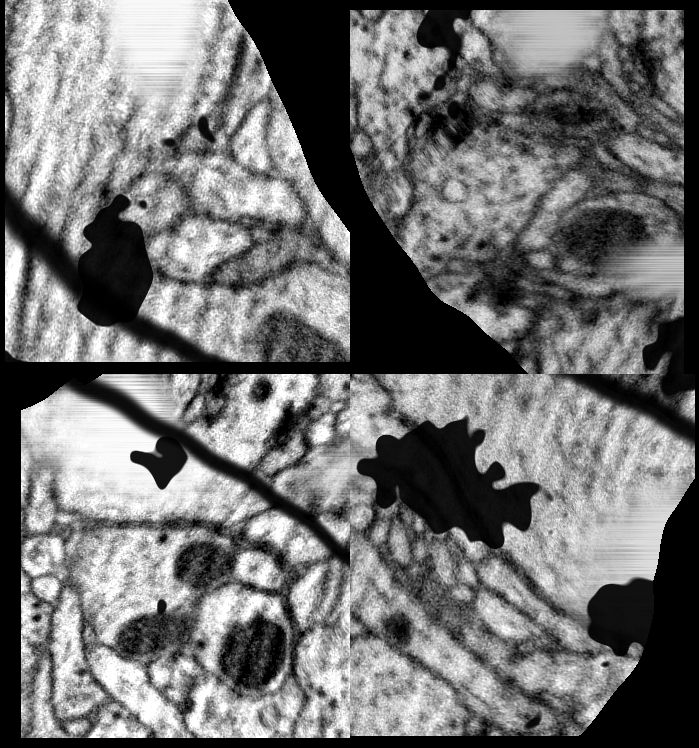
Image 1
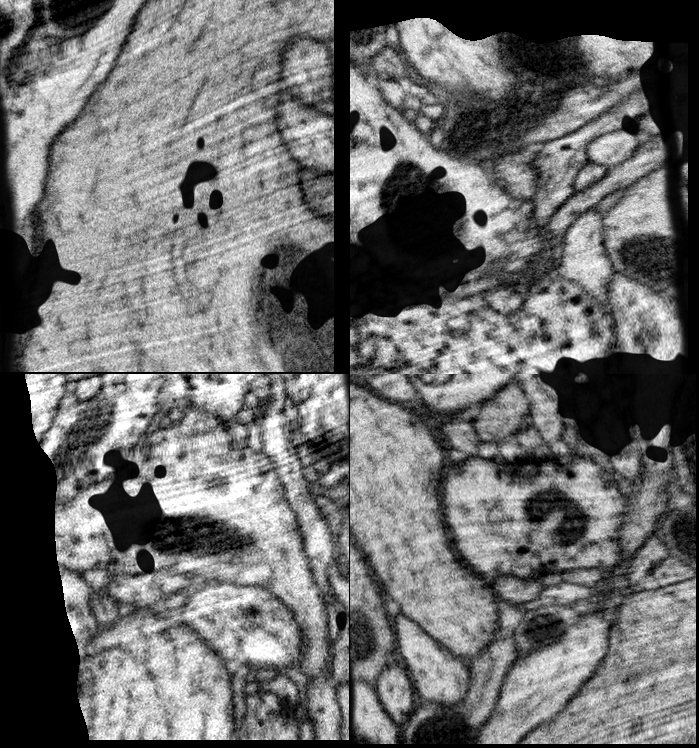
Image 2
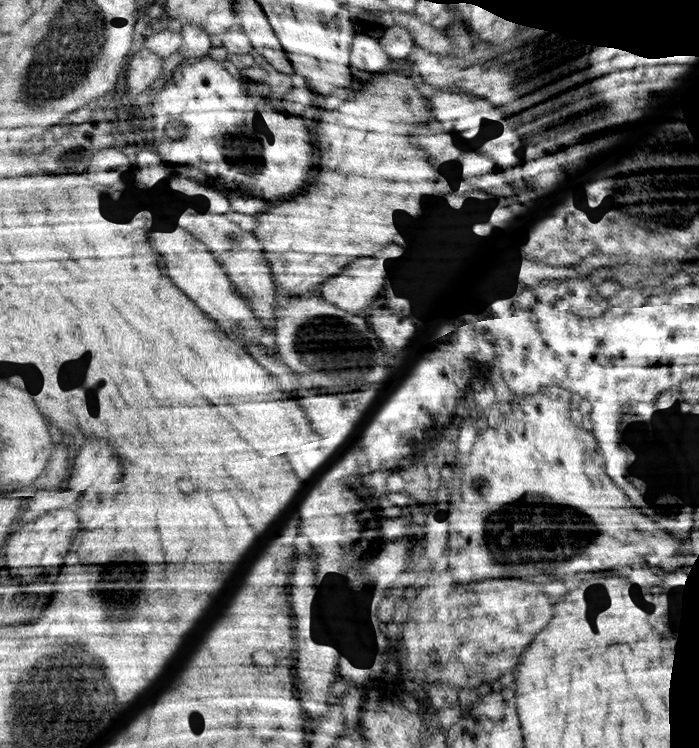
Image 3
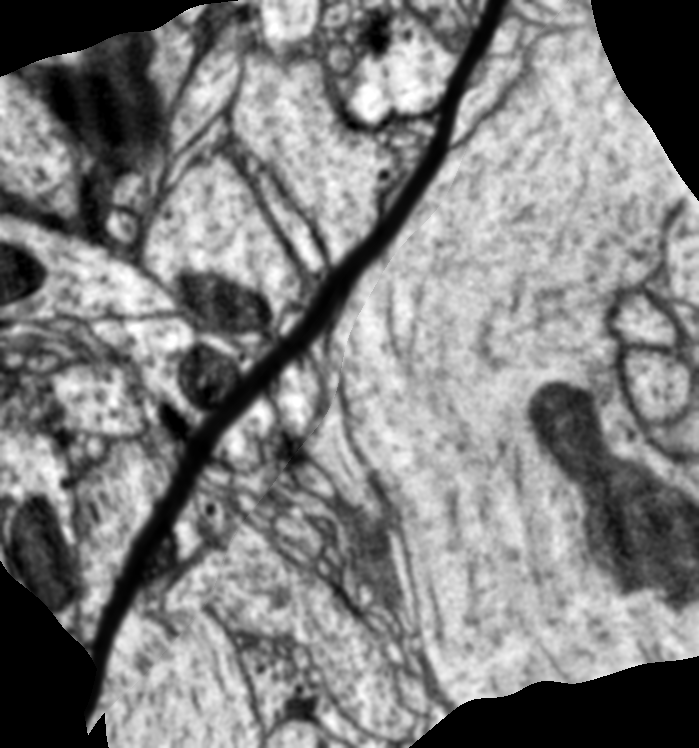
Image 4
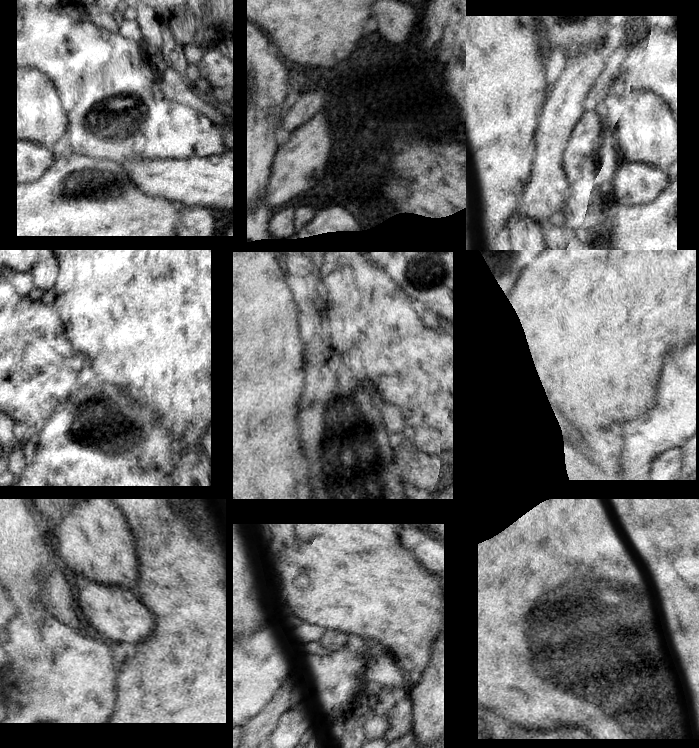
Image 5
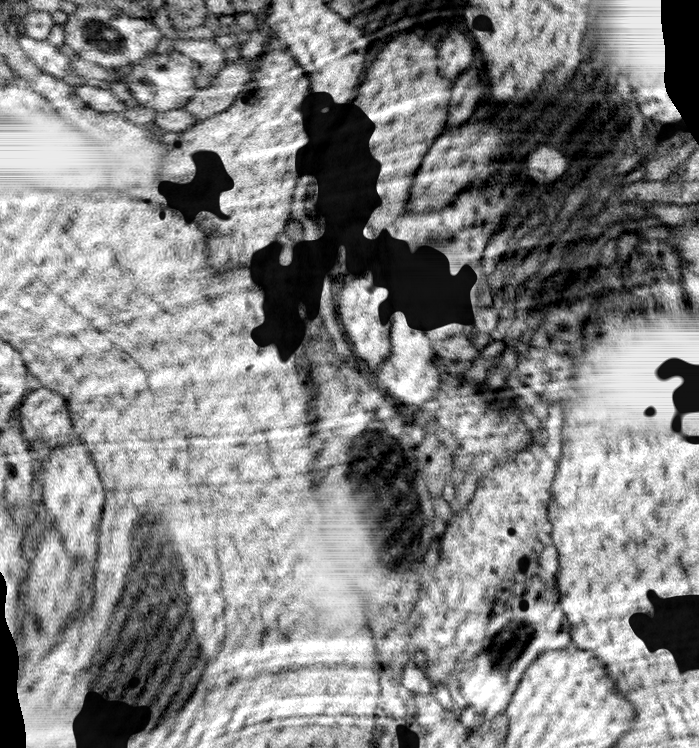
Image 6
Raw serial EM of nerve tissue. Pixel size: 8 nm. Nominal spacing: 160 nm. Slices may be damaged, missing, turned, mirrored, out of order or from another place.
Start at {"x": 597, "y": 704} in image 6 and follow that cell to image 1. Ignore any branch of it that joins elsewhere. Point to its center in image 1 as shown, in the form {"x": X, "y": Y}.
{"x": 404, "y": 721}

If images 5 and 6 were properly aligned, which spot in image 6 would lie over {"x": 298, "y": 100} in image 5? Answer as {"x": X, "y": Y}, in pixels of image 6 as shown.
{"x": 366, "y": 17}

